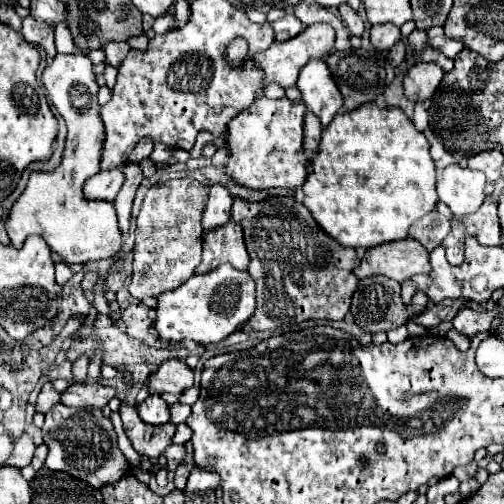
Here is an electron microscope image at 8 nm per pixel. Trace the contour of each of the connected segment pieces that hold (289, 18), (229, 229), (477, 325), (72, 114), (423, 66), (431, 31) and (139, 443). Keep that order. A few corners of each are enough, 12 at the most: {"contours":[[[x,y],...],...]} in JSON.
{"contours":[[[291,11],[273,23],[275,41],[301,33],[303,23]],[[229,221],[203,235],[205,273],[249,265],[243,229]],[[463,307],[453,317],[453,327],[473,337],[489,331],[495,311]],[[57,55],[43,85],[67,123],[59,167],[31,173],[5,223],[65,263],[123,247],[101,171],[103,121],[91,61]],[[417,63],[403,79],[413,103],[431,99],[443,79],[435,63]],[[441,27],[427,29],[427,43],[441,51],[449,43]],[[121,405],[123,429],[141,455],[155,459],[173,443],[173,423],[147,425]]]}

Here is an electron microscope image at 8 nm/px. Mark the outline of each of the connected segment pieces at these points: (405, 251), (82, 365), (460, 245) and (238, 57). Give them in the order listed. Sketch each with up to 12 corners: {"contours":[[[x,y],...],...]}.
{"contours":[[[419,241],[381,243],[367,249],[357,279],[385,275],[403,283],[429,271]],[[79,357],[73,363],[73,383],[85,383],[87,357]],[[497,195],[473,215],[453,217],[441,244],[451,265],[463,263],[464,241],[501,245]],[[235,39],[227,49],[227,57],[235,67],[247,55],[247,43]]]}

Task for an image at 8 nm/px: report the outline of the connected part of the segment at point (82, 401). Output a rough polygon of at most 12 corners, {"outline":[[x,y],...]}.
{"outline":[[69,385],[61,403],[101,409],[115,397],[109,385]]}

